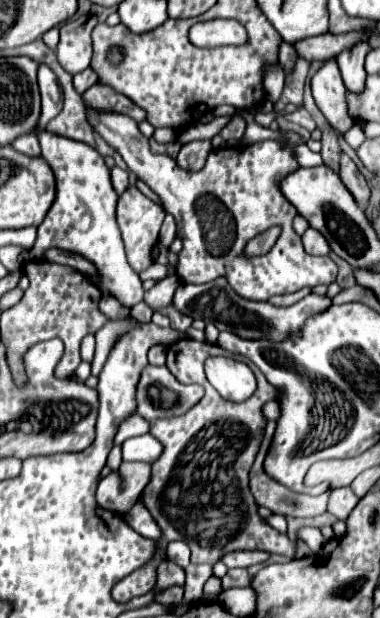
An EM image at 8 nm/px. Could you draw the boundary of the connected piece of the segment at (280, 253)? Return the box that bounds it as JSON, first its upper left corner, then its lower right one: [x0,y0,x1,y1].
[86,109,336,301]

